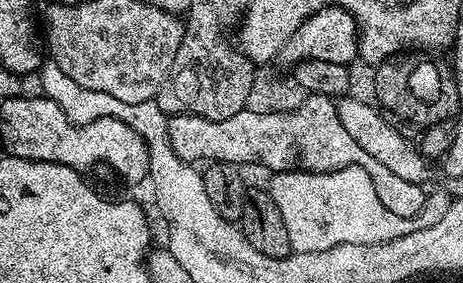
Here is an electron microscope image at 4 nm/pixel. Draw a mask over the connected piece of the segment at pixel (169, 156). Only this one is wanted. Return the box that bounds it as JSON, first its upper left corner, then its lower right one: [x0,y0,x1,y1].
[38,61,206,223]

